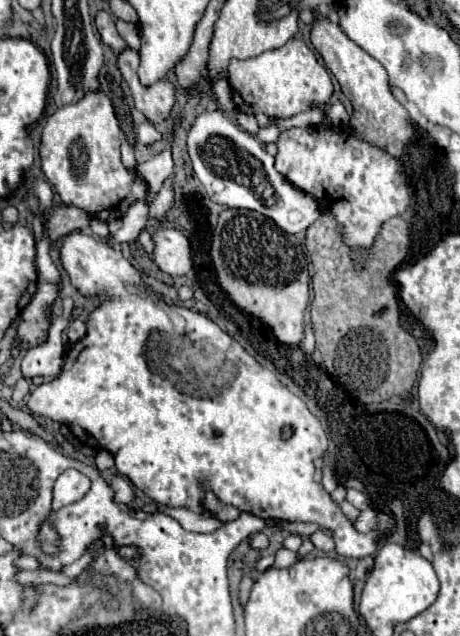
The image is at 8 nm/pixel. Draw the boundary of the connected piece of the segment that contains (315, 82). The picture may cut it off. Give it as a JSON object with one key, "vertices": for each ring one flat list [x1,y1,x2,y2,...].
{"vertices":[[296,38,288,40,282,48,264,52,256,58,242,60,242,62,232,60,230,62,230,88,232,88,232,98,234,98,236,108,240,108,242,112,250,112,250,114,262,112,266,116,294,116,298,112,306,112,316,102,328,102,334,90,328,70,320,66,314,52,302,40,296,40]]}

